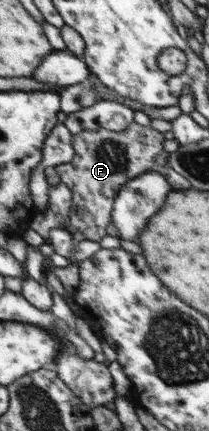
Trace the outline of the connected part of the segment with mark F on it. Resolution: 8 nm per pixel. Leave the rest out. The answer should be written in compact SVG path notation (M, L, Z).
M134 121L129 125L129 129L125 130L107 130L98 129L97 131L86 131L73 138L73 146L76 150L76 156L69 164L56 165L55 169L59 174L61 181L71 190L71 214L68 222L68 231L73 235L74 239L99 241L101 238L110 234L110 226L114 226L113 206L116 201L116 194L121 192L123 186L134 180L137 176L141 176L146 171L156 171L161 175L165 175L166 181L172 188L176 190L186 190L190 188L188 180L180 176L173 167L169 165L170 153L164 151L162 147L164 136L162 133L156 132L155 129L146 126L140 126Z

